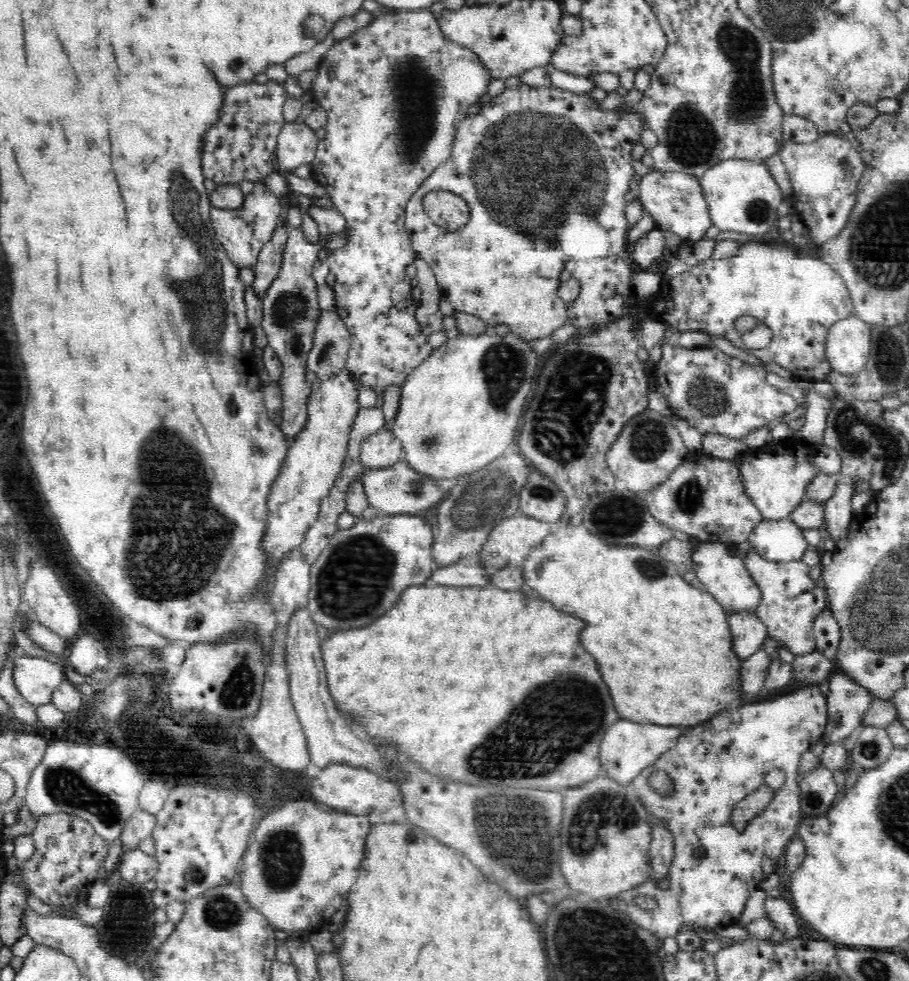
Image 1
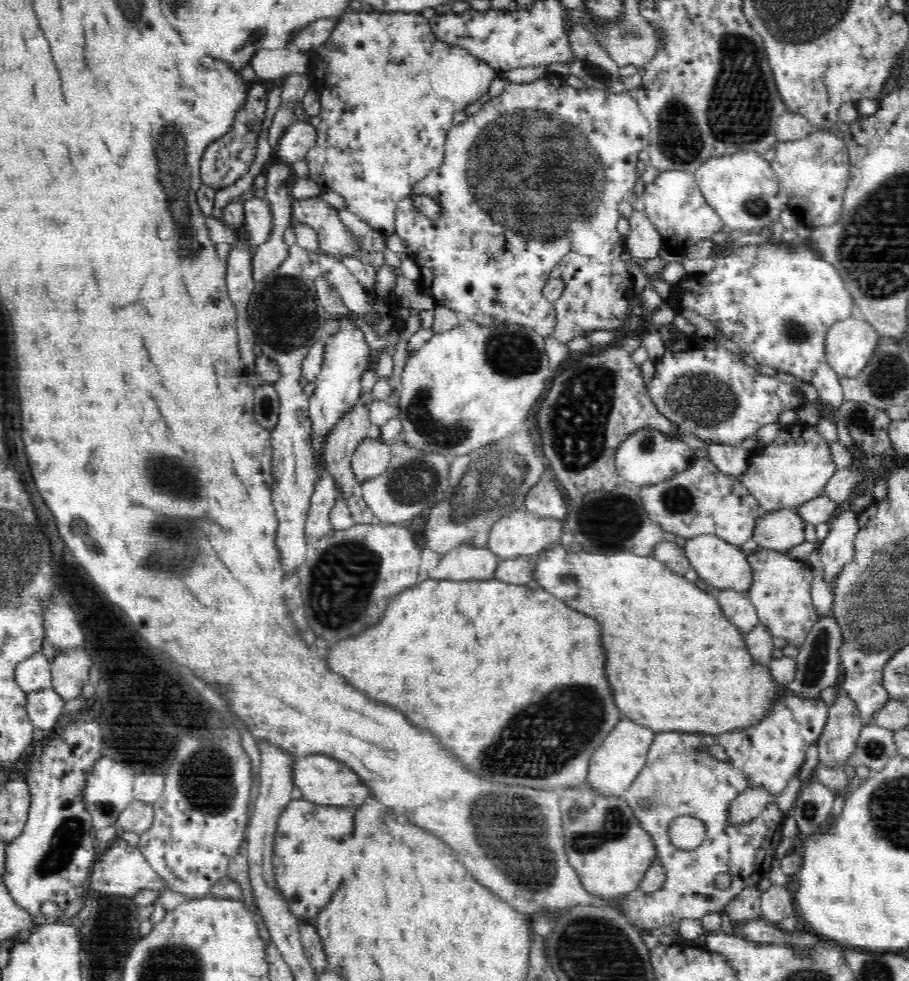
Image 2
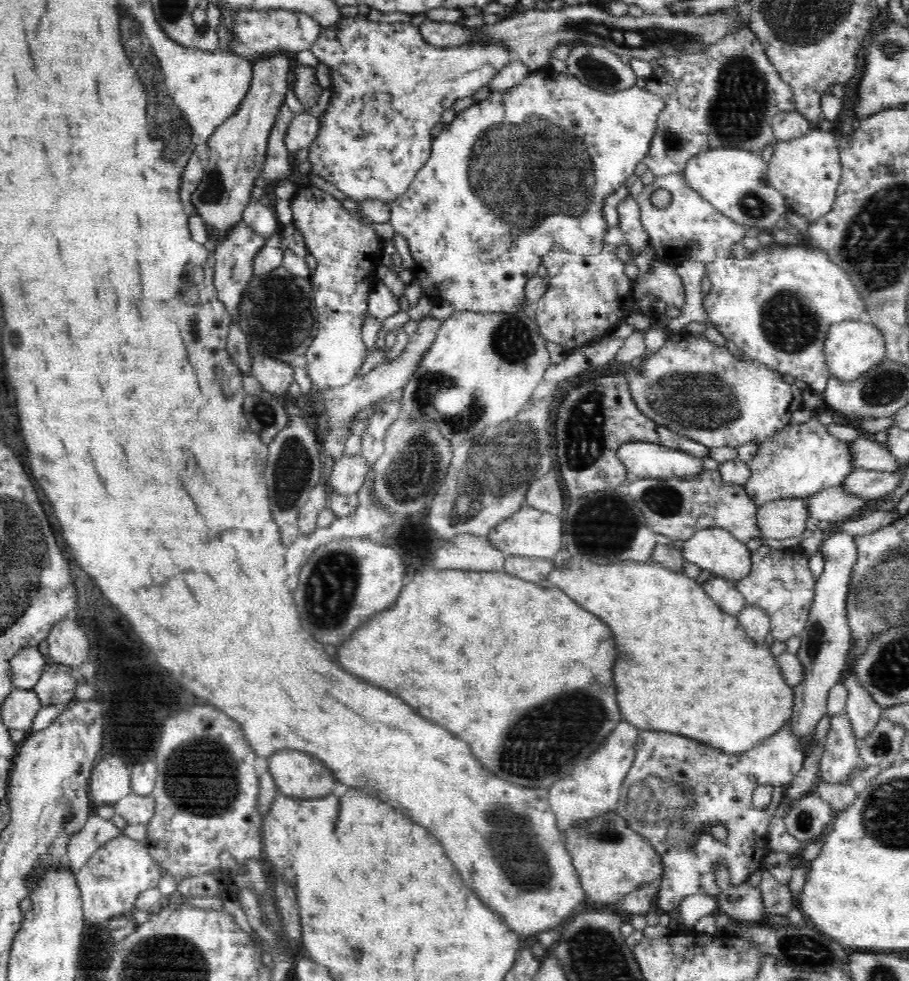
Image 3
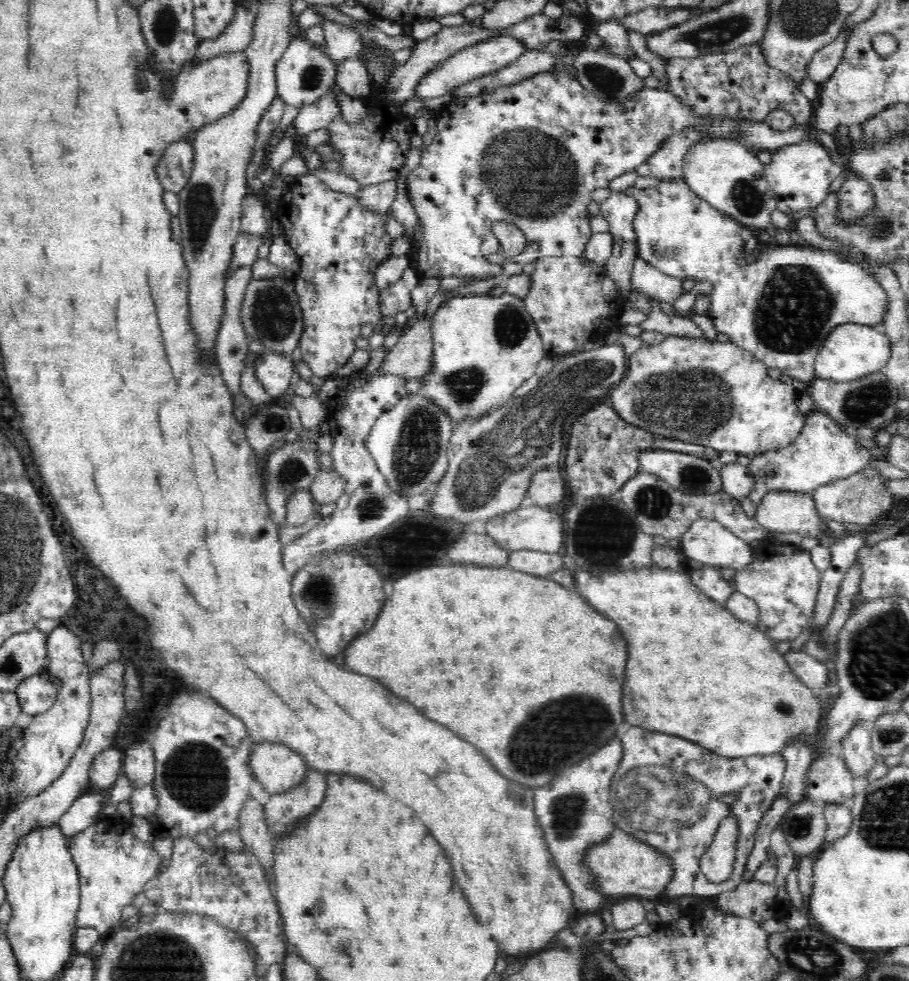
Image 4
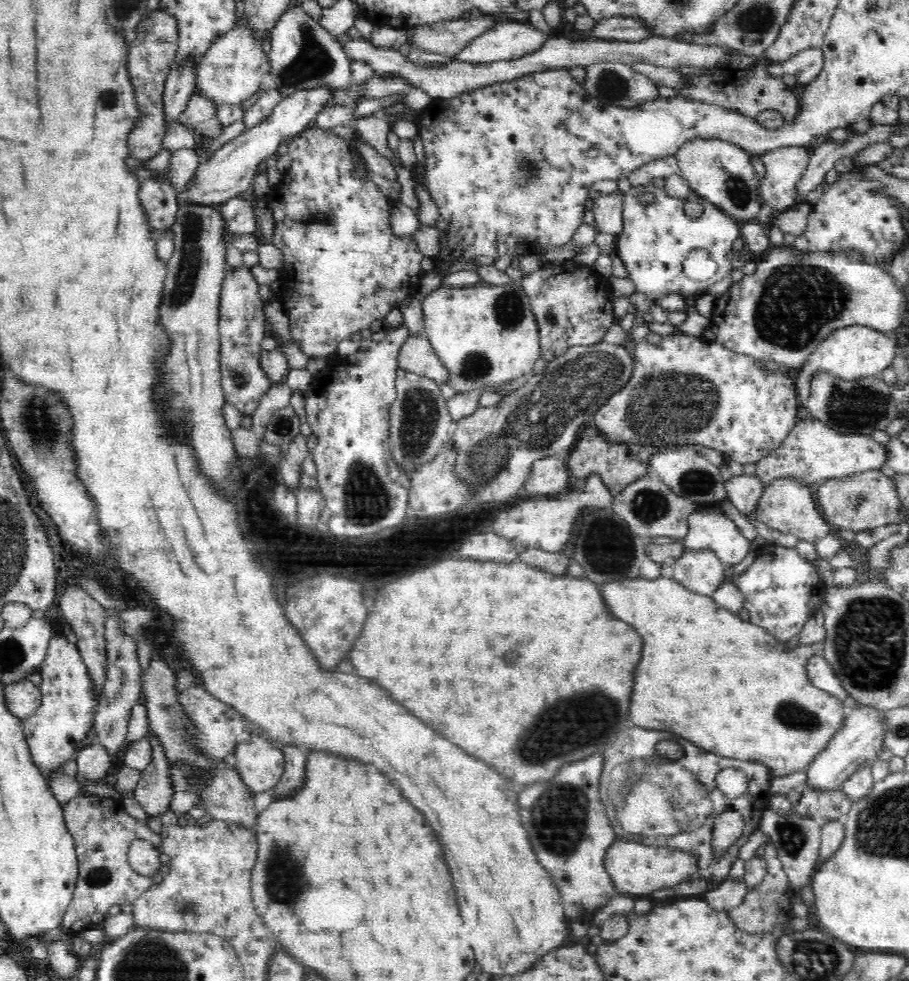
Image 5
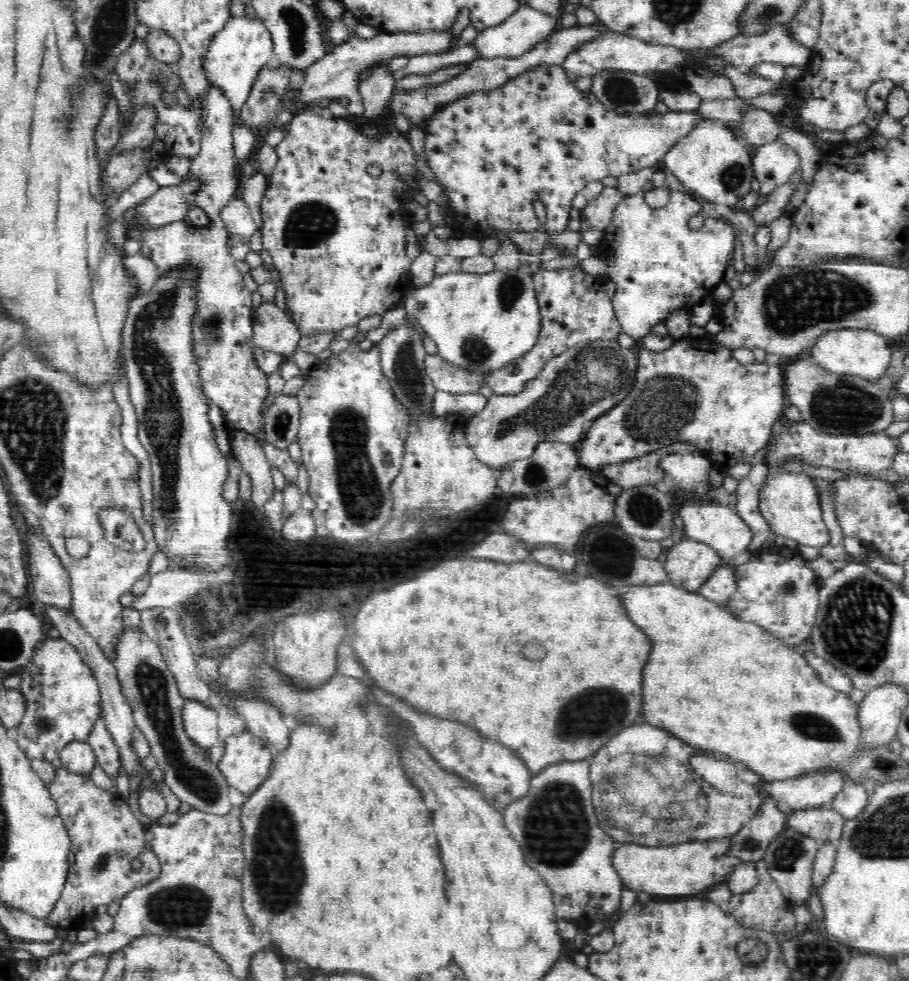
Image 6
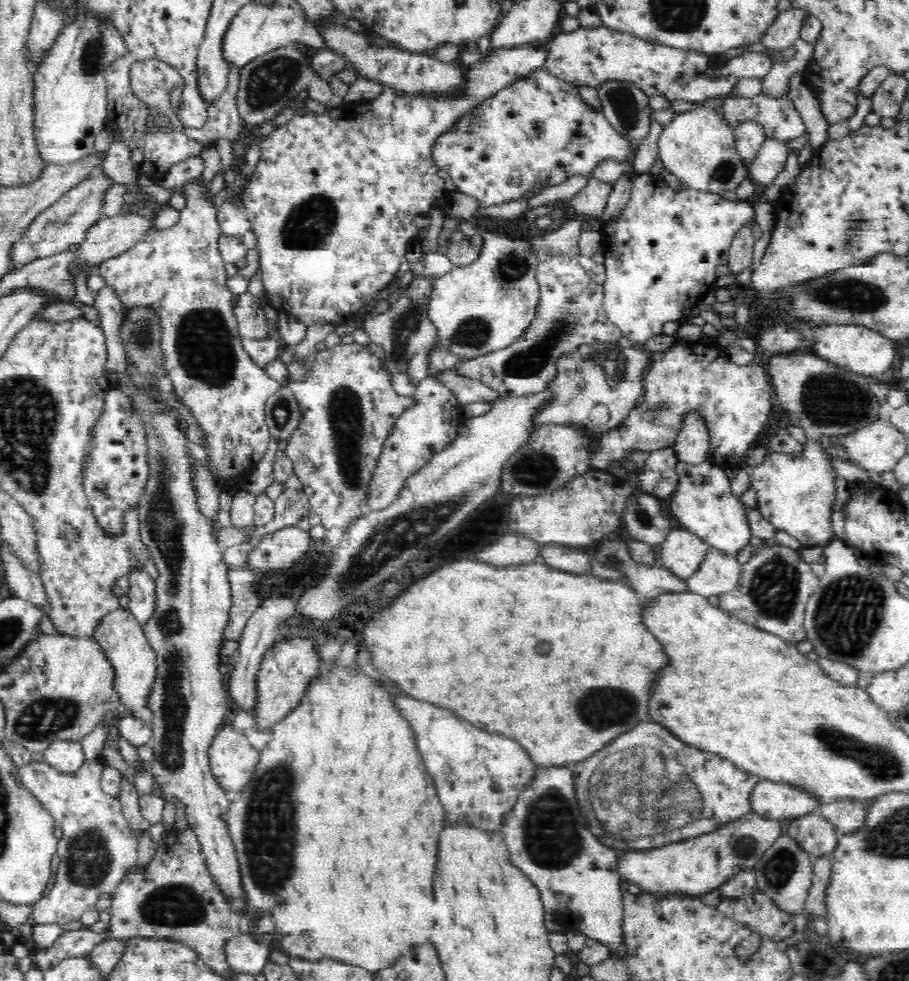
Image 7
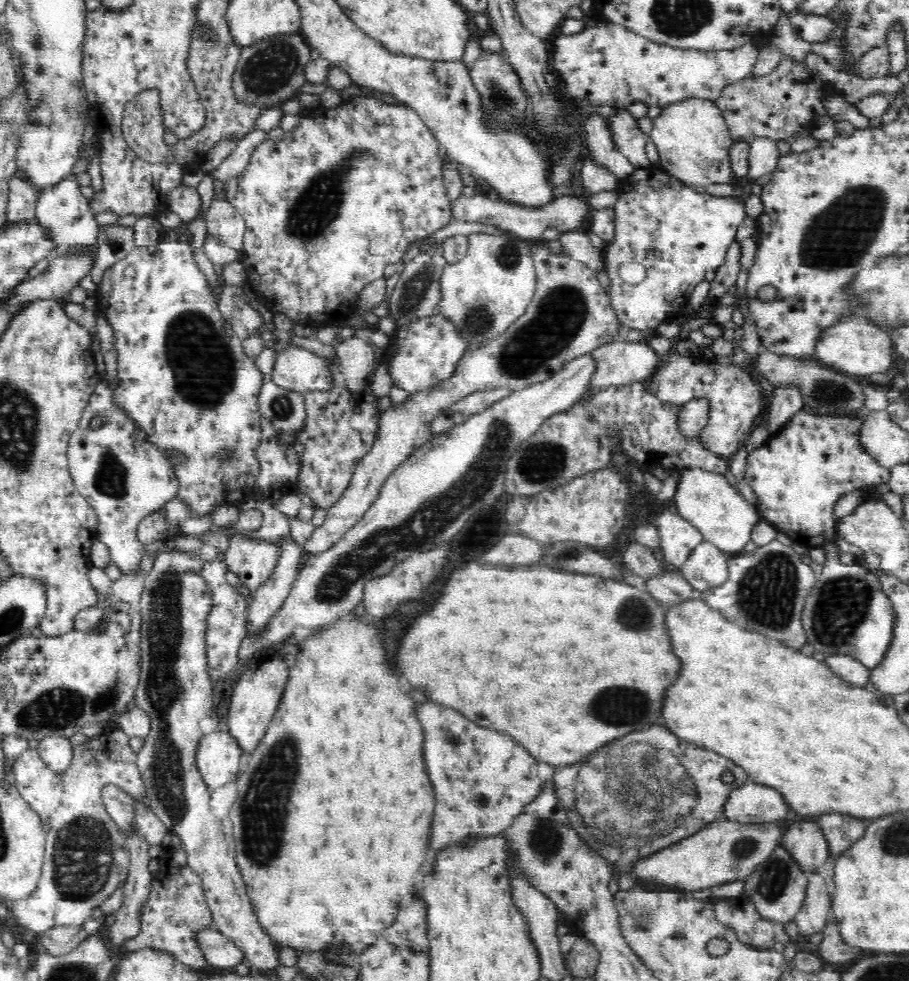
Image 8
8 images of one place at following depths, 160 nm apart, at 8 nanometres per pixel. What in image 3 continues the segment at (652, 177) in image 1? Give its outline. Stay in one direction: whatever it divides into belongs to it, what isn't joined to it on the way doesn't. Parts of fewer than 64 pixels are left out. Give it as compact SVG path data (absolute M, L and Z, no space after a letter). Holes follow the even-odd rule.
M683 173L656 177L654 182L636 196L641 212L641 223L649 238L649 255L664 263L676 266L693 260L704 266L716 263L716 260L730 258L732 246L742 242L746 234L746 226L730 220L719 210L704 200L688 185ZM659 188L665 188L671 194L670 204L666 208L658 208L650 201L650 196Z

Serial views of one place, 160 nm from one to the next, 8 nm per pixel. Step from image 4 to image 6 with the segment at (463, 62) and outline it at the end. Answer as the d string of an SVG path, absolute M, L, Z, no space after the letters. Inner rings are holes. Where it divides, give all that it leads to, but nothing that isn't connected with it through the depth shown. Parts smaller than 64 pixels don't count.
M521 4L502 24L479 32L471 45L478 51L480 58L516 58L524 52L530 52L538 42L548 39L556 30L557 20L557 15Z

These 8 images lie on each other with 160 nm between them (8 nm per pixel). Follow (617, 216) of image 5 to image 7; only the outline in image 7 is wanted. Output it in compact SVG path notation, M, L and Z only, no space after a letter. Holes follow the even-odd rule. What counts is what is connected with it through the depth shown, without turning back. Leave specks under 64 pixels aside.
M590 176L586 186L582 190L578 190L569 201L578 214L600 217L606 199L614 187L614 183L603 182L594 176Z

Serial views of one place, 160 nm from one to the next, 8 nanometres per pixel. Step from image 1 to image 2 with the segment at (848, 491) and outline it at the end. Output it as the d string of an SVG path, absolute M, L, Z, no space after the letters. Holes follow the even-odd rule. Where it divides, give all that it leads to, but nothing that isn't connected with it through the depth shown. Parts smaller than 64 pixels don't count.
M843 505L837 514L828 524L829 534L818 543L817 550L823 564L824 579L829 586L832 578L840 574L842 566L854 559L854 540L859 532L856 512Z

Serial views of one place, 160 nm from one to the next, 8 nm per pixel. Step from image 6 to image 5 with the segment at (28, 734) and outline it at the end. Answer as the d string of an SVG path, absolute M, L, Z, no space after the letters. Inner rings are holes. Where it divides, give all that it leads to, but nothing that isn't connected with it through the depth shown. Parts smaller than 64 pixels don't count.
M63 635L50 639L46 657L38 671L42 676L42 682L37 686L37 690L40 691L40 702L33 715L22 720L21 724L32 760L44 772L48 769L58 769L72 759L76 748L82 744L88 732L93 730L93 720L97 713L96 681L88 672L88 667L83 662L77 645L70 643Z

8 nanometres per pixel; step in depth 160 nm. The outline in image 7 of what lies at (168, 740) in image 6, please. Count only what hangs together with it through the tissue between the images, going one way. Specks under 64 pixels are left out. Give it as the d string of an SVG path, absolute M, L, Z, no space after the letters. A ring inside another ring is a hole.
M118 606L98 619L91 636L100 644L104 653L107 654L108 661L116 669L114 687L120 695L123 707L130 709L129 714L136 715L151 724L151 712L145 708L145 696L153 681L156 657L145 642L141 624L135 619L130 609Z

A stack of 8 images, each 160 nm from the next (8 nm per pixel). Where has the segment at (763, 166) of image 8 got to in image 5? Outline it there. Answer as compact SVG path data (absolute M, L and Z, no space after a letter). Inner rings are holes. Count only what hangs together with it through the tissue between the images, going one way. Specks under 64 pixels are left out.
M778 147L760 155L766 174L760 180L759 194L763 203L776 212L796 204L793 187L806 170L810 153L806 147Z

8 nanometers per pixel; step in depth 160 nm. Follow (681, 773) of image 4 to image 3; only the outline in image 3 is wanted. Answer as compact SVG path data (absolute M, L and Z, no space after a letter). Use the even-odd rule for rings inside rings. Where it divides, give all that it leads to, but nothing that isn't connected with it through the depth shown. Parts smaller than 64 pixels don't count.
M789 724L782 726L768 740L760 742L756 748L736 756L724 754L716 748L685 736L638 730L633 761L626 776L621 780L620 798L614 811L616 816L624 819L630 830L642 835L661 856L664 874L658 882L659 891L655 896L658 908L666 913L677 911L680 899L691 894L709 894L716 898L721 891L711 875L711 866L720 859L730 869L732 885L746 883L749 875L759 868L766 856L767 826L783 799L786 787L801 769L803 760L804 754L797 749L797 742L791 735ZM757 786L772 786L772 800L763 810L757 810L752 805L753 788ZM716 821L726 828L724 840L718 840L704 832ZM686 822L690 822L692 826L696 826L696 830L699 830L696 834L696 843L692 846L683 844L681 839L681 830Z

